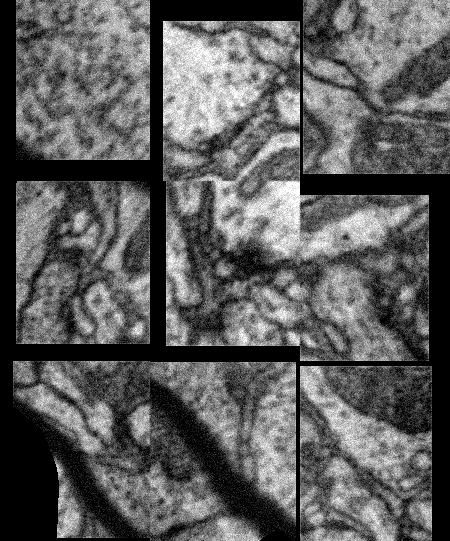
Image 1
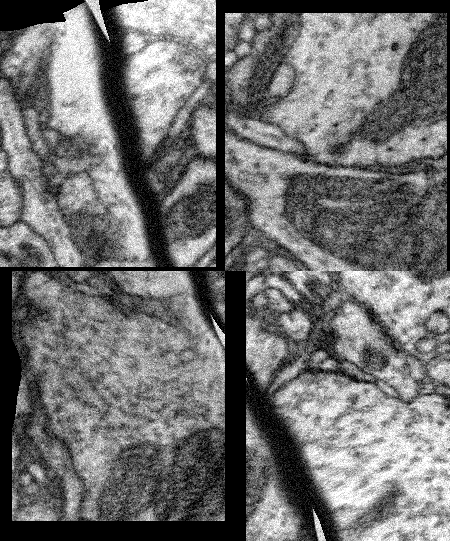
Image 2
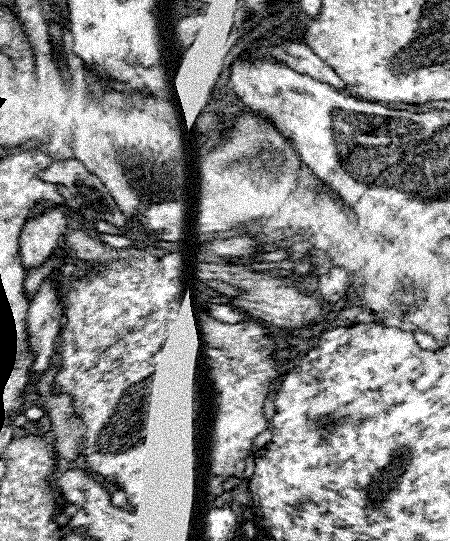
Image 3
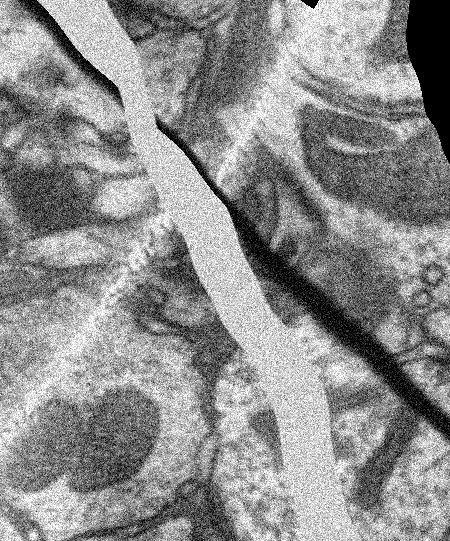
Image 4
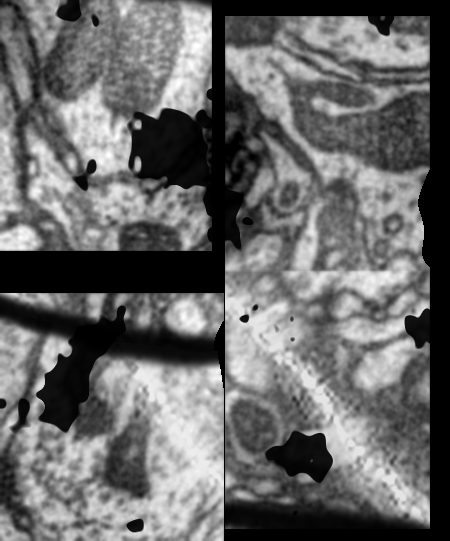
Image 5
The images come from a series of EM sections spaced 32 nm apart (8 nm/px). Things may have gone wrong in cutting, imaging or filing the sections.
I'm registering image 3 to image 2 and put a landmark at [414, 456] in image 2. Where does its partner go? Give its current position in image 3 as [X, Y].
[427, 423]

